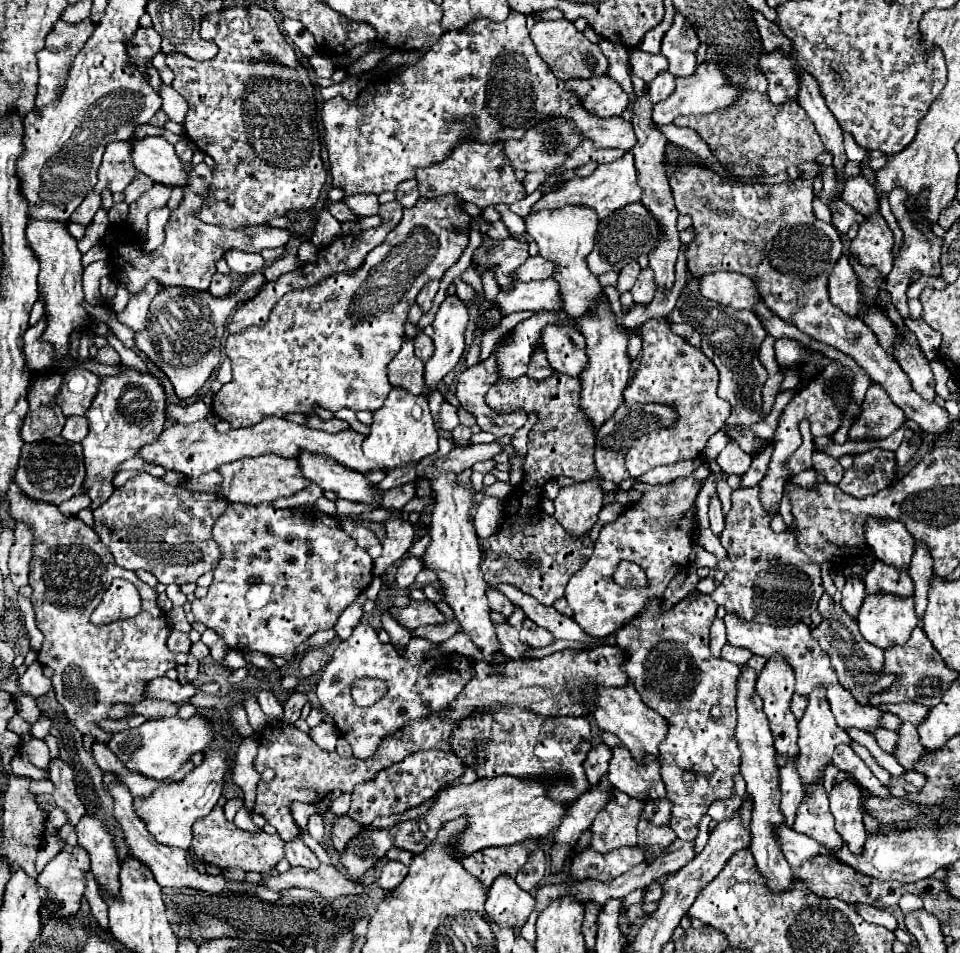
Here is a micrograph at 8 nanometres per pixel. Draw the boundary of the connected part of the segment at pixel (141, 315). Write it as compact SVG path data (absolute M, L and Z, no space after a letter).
M148 281L148 285L138 295L134 295L128 301L126 309L116 315L118 321L124 323L126 327L134 329L134 331L144 331L146 315L148 315L148 305L154 299L154 295L158 293L158 289L162 289L162 285L158 281Z

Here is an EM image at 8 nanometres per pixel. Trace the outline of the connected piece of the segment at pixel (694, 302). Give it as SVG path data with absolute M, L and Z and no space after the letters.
M698 279L688 281L676 307L666 317L668 323L692 323L702 335L702 353L716 365L720 373L718 395L732 405L732 415L728 425L732 427L750 427L752 423L762 421L762 387L768 379L764 365L758 361L760 343L766 337L766 331L754 311L732 311L722 305L716 305L704 299L698 291Z

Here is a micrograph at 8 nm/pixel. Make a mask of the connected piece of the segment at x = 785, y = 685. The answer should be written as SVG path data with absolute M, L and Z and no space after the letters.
M772 657L770 661L766 661L764 671L758 675L756 681L756 691L764 701L764 713L770 721L770 729L774 735L774 745L776 745L776 765L784 767L788 761L798 757L798 727L796 727L796 717L790 711L790 699L794 695L794 673L792 669L788 669L788 663L780 657Z

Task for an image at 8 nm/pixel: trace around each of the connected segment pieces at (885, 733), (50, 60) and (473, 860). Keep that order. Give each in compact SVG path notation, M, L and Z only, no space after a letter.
M879 728L873 734L881 749L890 754L894 752L898 738L895 731Z
M84 19L78 25L68 25L64 21L58 21L56 27L52 29L52 33L46 37L46 47L38 53L38 67L40 67L40 81L38 81L38 95L36 95L36 107L44 107L50 101L54 101L60 91L64 89L64 81L68 77L68 71L72 67L74 57L80 53L80 49L84 47L84 43L88 41L88 37L94 31L94 23L90 23L90 19Z
M512 845L512 847L500 847L500 849L482 849L468 857L462 857L464 869L468 869L486 889L490 889L492 881L500 875L516 877L520 867L528 859L528 849L524 845Z

